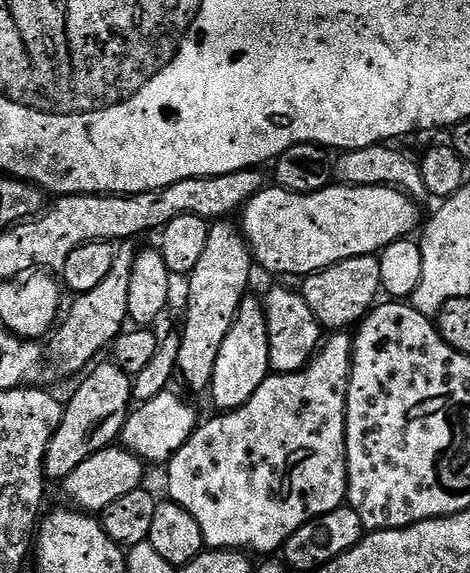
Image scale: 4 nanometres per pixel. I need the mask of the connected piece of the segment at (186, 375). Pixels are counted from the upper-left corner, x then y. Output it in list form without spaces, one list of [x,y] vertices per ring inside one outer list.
[[[224,217],[209,226],[209,241],[197,261],[197,269],[189,276],[187,312],[183,315],[183,331],[178,332],[181,349],[177,353],[177,375],[195,391],[206,392],[211,386],[213,365],[221,353],[221,341],[237,317],[241,301],[248,298],[253,256],[238,222]]]

